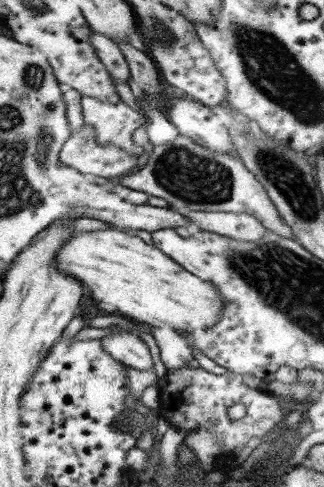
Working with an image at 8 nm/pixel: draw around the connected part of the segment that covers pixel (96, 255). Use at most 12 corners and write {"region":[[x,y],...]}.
{"region":[[76,231],[58,269],[139,324],[208,330],[217,288],[135,234]]}

